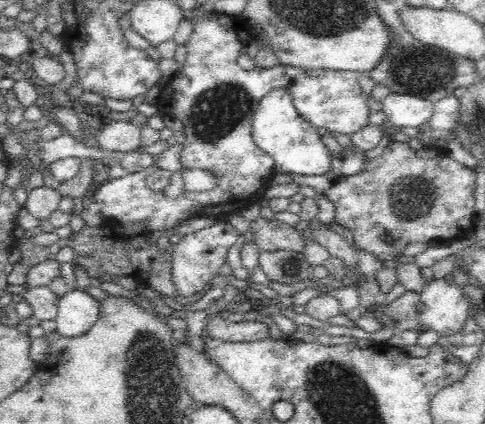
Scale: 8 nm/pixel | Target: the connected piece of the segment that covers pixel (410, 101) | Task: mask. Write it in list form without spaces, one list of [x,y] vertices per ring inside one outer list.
[[[391,92],[381,102],[388,123],[397,127],[423,129],[434,112],[434,104],[431,101],[413,94]]]

